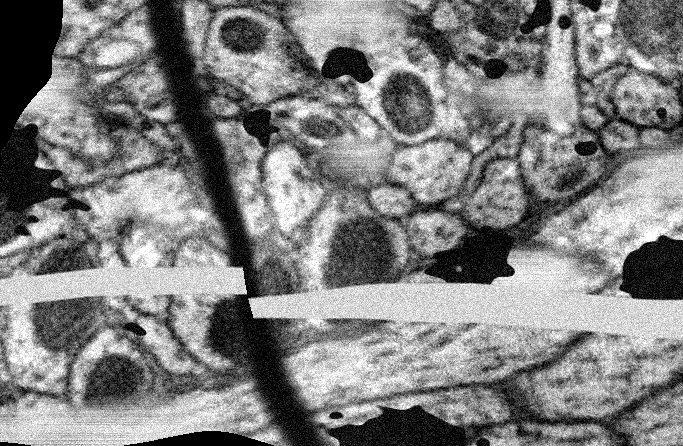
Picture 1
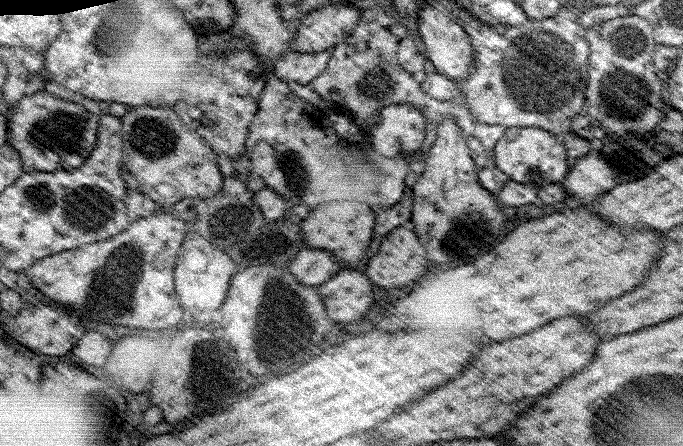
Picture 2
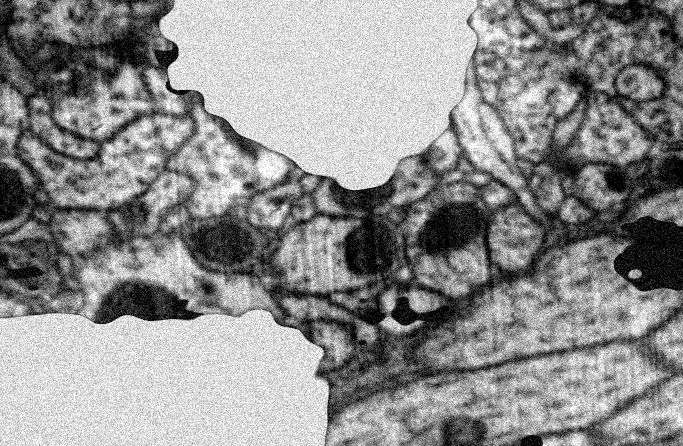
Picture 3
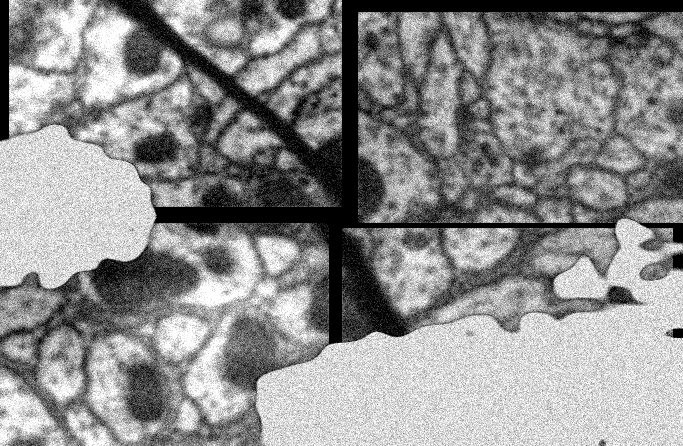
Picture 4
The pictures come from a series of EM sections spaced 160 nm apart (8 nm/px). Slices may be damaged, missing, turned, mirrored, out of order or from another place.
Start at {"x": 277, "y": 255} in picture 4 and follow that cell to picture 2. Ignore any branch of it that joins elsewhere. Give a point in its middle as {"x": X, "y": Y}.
{"x": 203, "y": 274}

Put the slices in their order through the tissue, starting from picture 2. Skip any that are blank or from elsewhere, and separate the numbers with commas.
2, 1, 4, 3

